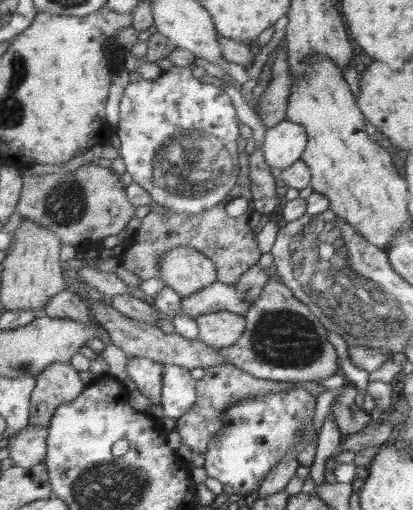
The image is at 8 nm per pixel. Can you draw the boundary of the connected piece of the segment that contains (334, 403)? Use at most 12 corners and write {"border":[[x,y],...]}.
{"border":[[356,384],[341,388],[330,402],[339,433],[367,426],[370,414],[353,403]]}

